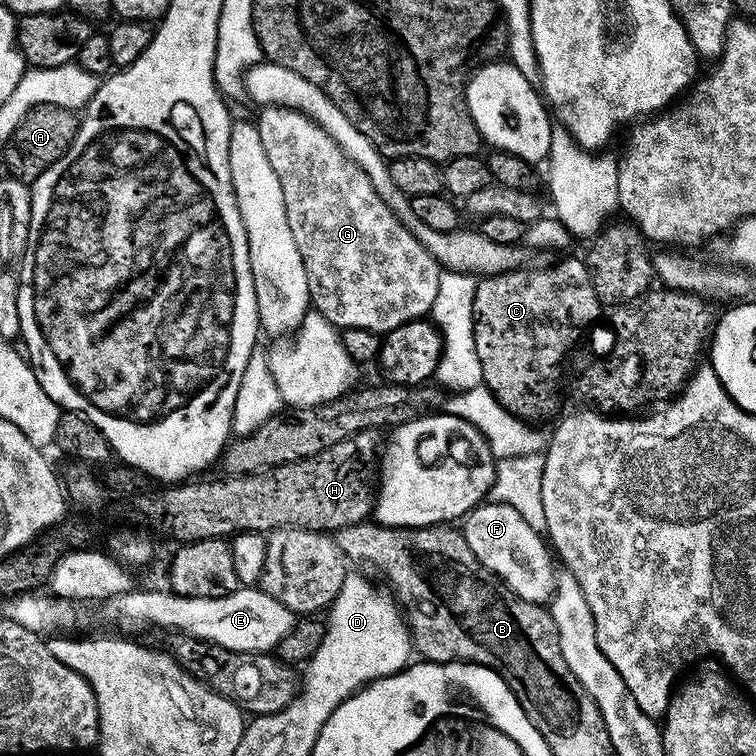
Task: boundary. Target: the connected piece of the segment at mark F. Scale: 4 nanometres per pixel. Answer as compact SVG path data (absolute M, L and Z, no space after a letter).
M481 502L467 516L463 517L462 524L464 524L464 528L462 527L464 541L468 543L468 548L478 558L478 562L490 569L492 575L502 581L514 595L541 605L551 601L558 579L558 568L552 565L553 553L550 551L545 537L541 533L535 532L526 522L526 518L522 518L522 514L518 514L518 510L514 510L514 506L499 502Z

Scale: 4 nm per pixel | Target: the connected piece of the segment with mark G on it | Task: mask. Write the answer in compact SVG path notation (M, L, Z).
M264 106L259 109L260 117L255 117L254 123L258 134L262 134L262 146L266 149L266 158L270 158L270 166L274 166L274 174L278 174L278 182L282 182L282 198L286 198L286 218L290 218L290 231L294 234L294 242L298 242L298 254L302 254L302 262L306 266L308 279L308 294L315 311L321 312L337 329L365 328L369 334L383 334L394 330L394 326L402 326L411 320L427 317L436 305L438 290L442 279L442 266L418 242L418 238L404 225L404 221L396 217L390 206L374 190L370 178L356 165L322 128L315 124L310 117L297 108L283 108L281 106Z

